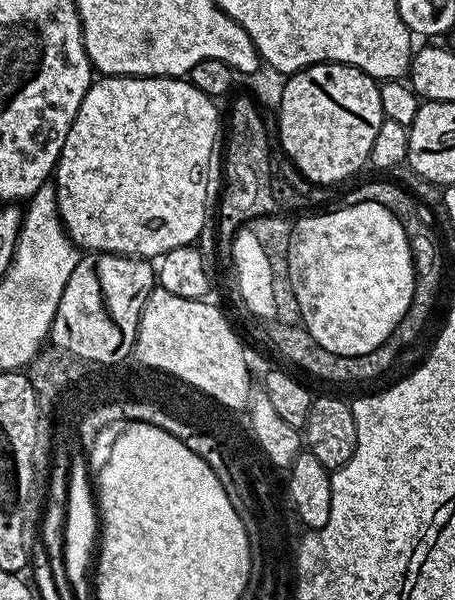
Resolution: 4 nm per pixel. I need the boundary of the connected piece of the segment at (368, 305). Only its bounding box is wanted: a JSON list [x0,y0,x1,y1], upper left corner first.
[289,201,417,356]

